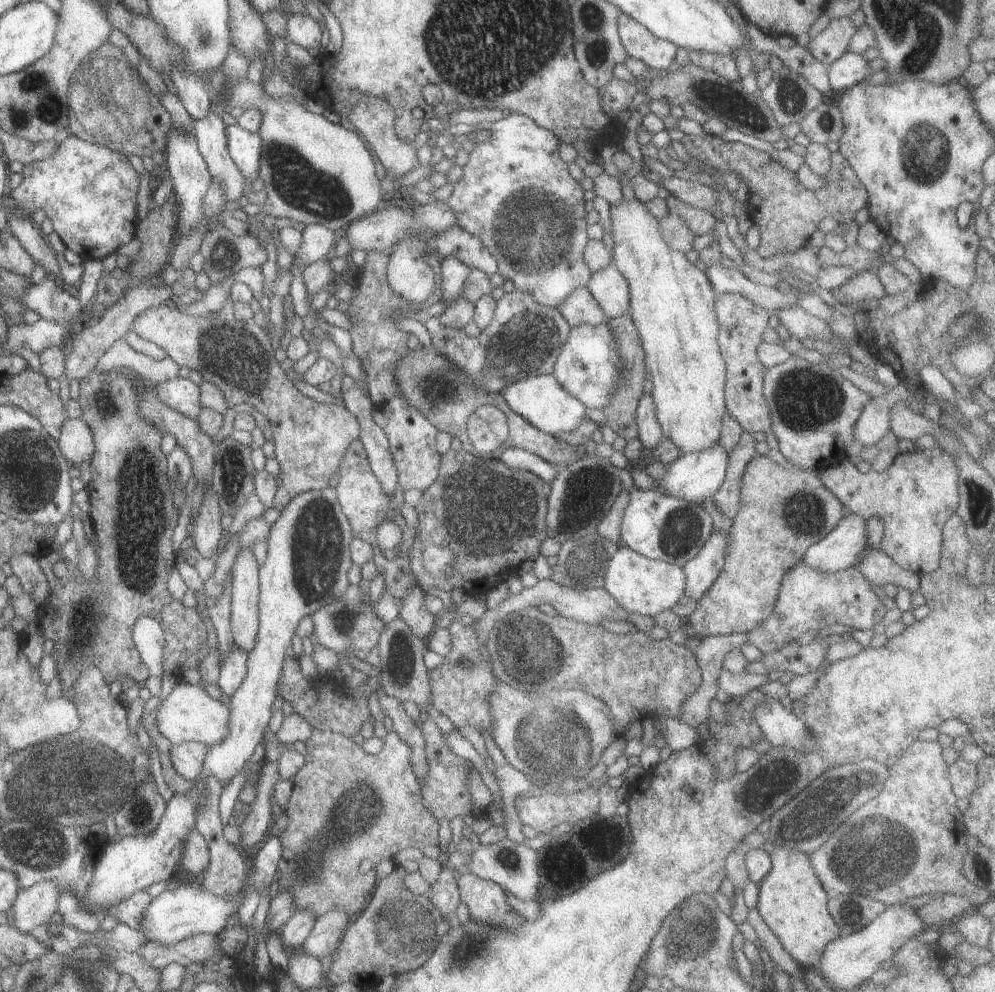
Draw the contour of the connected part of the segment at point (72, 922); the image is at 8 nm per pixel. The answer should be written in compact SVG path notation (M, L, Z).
M70 892L60 893L57 898L57 910L63 926L77 928L81 932L92 933L98 929L100 918L95 912L91 913L77 902Z

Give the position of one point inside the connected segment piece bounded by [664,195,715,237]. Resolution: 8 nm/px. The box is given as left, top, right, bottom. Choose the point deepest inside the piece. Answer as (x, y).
(698, 221)

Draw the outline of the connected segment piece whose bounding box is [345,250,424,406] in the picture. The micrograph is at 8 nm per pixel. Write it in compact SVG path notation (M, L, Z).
M389 250L366 251L361 276L353 286L354 295L348 300L348 307L345 310L345 314L351 320L348 330L351 338L351 354L359 359L361 368L366 374L368 399L377 406L387 402L389 398L400 396L397 382L393 380L393 370L395 370L395 362L407 354L409 336L407 332L397 329L397 319L404 315L421 317L424 309L422 305L407 302L389 290L389 285L385 280L388 252Z

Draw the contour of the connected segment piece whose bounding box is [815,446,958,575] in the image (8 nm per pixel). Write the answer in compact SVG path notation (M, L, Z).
M939 447L897 453L867 473L855 468L854 460L843 460L815 472L823 486L841 502L845 511L865 518L877 516L883 524L879 550L899 568L915 574L935 570L943 545L942 528L958 503L958 470L952 456Z

